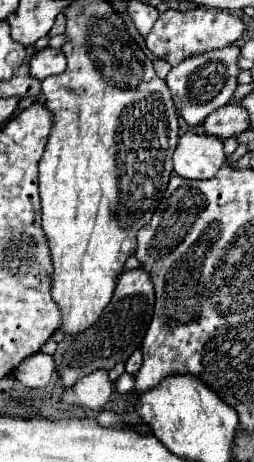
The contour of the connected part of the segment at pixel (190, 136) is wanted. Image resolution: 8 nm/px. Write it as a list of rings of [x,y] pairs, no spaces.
[[[187,131],[173,153],[173,171],[185,179],[211,179],[223,165],[223,141],[207,133]]]

